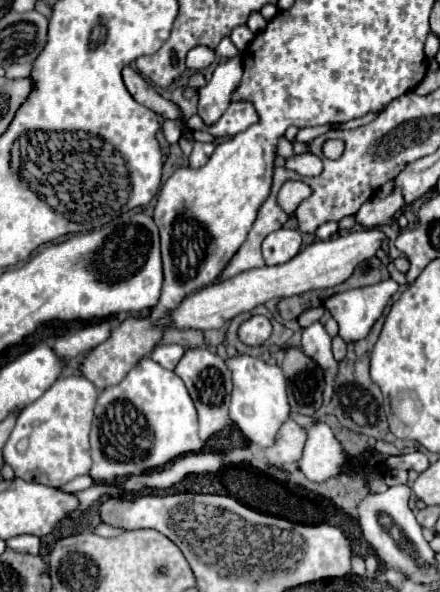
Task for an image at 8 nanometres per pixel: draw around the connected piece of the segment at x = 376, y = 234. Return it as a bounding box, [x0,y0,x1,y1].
[170,228,384,330]

